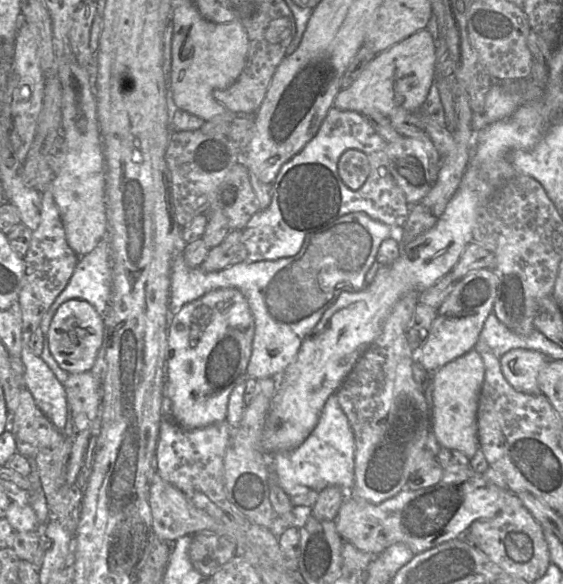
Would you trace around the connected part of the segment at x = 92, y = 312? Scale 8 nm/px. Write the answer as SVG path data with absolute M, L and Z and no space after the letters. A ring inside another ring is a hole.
M71 299L59 306L47 333L48 347L58 365L69 374L91 371L105 333L103 318L87 301Z

